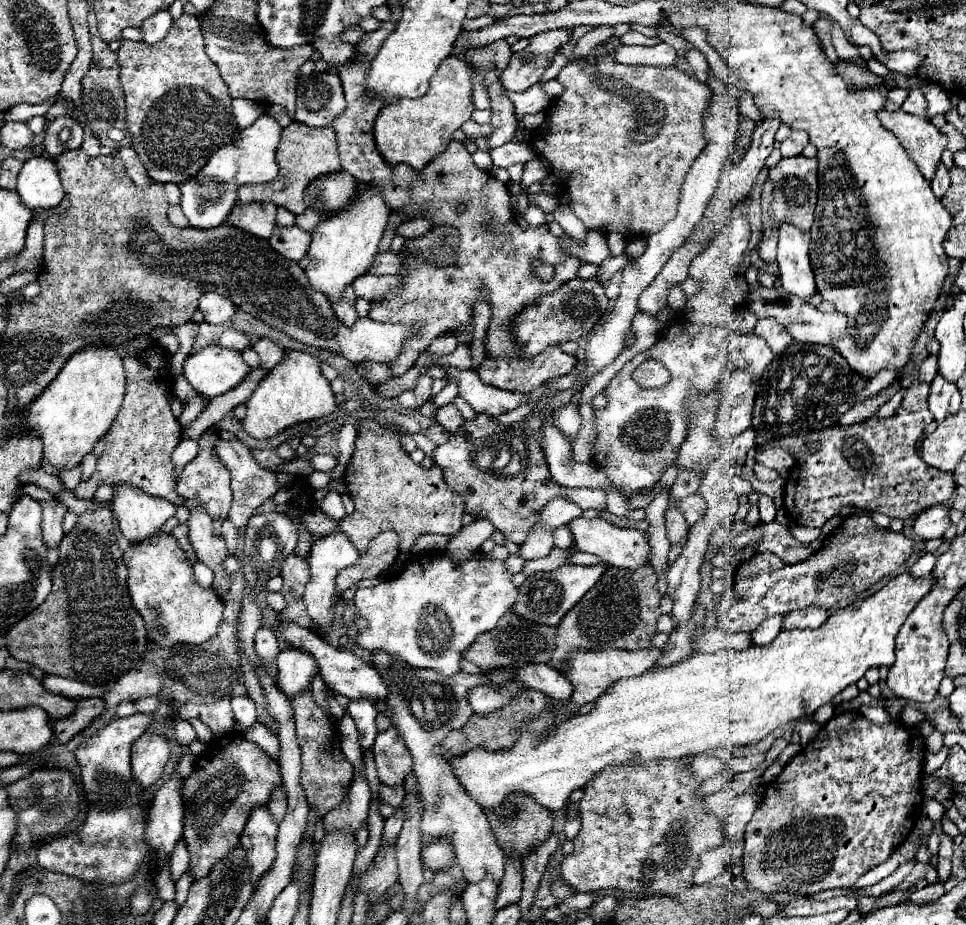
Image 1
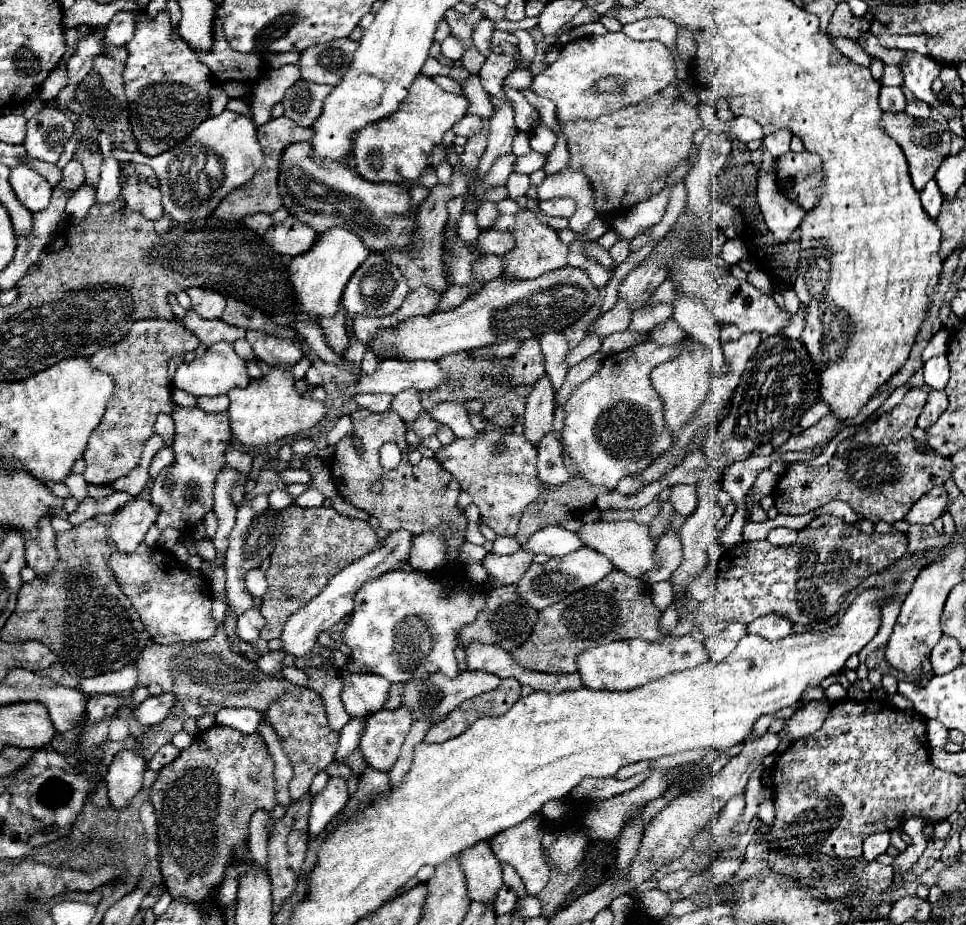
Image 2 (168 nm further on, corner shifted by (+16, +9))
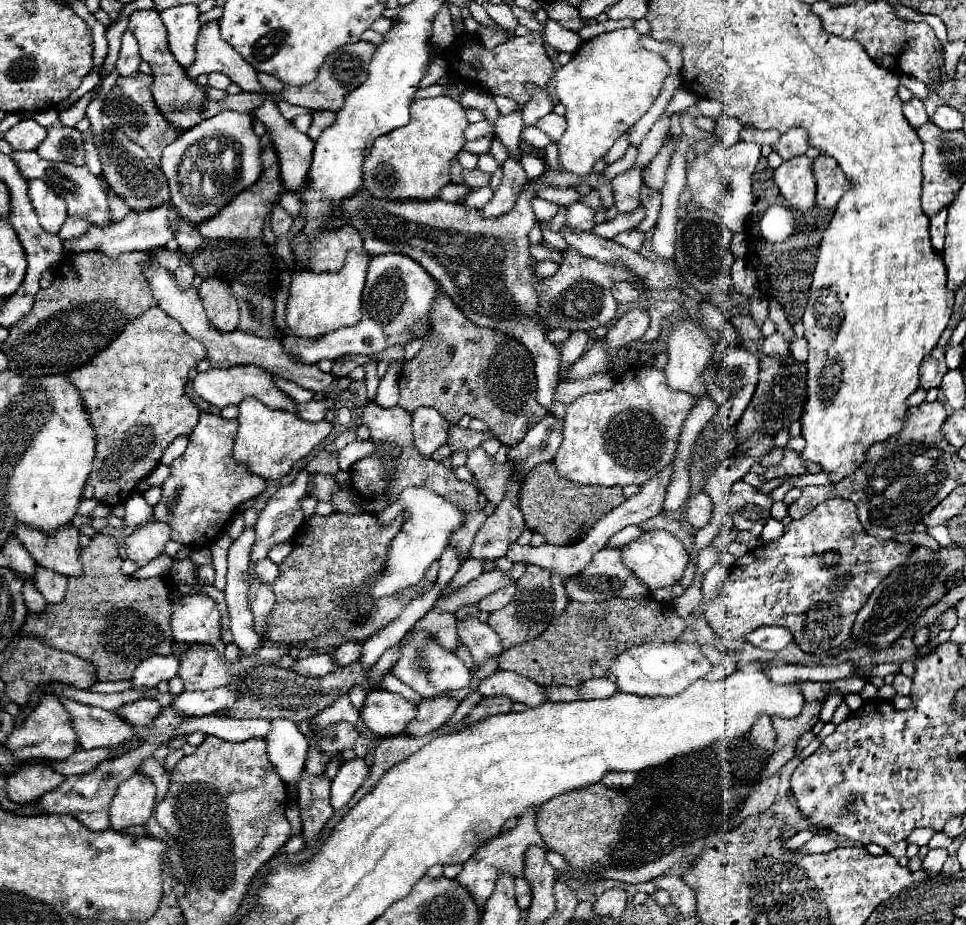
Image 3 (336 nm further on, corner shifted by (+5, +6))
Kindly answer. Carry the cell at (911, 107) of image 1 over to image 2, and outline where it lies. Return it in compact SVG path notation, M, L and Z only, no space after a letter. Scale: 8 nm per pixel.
M908 101L906 113L910 117L916 117L916 119L928 119L930 117L930 107L924 101Z

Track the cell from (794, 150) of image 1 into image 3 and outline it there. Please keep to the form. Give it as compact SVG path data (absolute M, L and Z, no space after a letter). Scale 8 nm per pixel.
M791 128L787 134L781 136L781 140L773 146L773 150L783 158L789 160L793 156L801 156L805 154L805 150L809 148L807 144L807 132L801 128Z

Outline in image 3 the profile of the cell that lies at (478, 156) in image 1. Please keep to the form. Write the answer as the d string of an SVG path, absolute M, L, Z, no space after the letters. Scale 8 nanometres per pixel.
M479 154L477 156L477 170L485 172L485 174L493 174L498 168L499 164L491 154Z

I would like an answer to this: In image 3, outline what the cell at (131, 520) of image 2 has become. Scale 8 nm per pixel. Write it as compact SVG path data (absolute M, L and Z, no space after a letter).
M147 522L139 526L133 534L127 536L125 546L127 546L127 556L135 560L139 566L145 566L149 560L157 558L163 552L165 542L169 540L169 526L163 522Z

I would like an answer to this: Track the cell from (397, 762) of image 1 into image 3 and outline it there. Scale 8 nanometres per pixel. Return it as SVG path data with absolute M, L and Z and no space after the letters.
M435 696L435 698L429 698L429 700L421 700L417 704L415 722L411 722L405 736L421 738L421 736L437 730L439 726L443 726L451 718L457 704L459 702L451 696Z

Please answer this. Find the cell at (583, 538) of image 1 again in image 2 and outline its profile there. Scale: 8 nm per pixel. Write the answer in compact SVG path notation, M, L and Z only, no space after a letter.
M620 521L620 523L584 523L578 531L584 545L604 553L616 569L628 573L630 577L642 577L644 573L658 567L656 559L656 539L650 535L650 527L634 521Z

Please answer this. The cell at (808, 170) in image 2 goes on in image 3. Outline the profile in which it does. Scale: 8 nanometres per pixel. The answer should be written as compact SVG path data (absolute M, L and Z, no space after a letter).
M823 154L811 162L811 170L817 182L817 206L825 210L835 208L843 192L849 188L849 182L843 176L843 170L833 158Z

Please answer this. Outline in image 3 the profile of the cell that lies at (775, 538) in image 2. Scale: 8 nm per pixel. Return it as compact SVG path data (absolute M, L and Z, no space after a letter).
M769 518L769 520L767 520L767 524L765 524L765 528L763 528L763 532L761 532L761 538L763 538L763 542L779 540L779 538L783 536L783 530L785 530L783 522Z

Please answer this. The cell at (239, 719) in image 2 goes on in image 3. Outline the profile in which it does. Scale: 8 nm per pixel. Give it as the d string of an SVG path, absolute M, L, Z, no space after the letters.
M271 720L271 730L265 736L265 744L267 756L271 758L277 774L285 782L297 782L309 748L309 740L299 732L297 724L291 720Z

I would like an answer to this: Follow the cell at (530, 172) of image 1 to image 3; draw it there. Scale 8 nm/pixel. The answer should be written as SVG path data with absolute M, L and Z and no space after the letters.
M635 28L613 30L583 42L571 62L555 72L555 94L567 110L567 130L557 142L561 170L577 176L591 174L593 164L613 142L653 106L669 72L661 54L643 48Z

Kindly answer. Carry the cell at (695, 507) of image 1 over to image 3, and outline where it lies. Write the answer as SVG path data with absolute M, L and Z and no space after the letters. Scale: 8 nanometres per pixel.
M701 490L701 492L695 492L689 496L687 508L685 508L685 518L695 528L703 528L711 518L711 510L713 510L711 496L705 490Z

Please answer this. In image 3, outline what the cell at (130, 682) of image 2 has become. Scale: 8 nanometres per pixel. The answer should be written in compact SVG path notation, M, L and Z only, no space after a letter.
M151 656L143 660L135 674L131 676L131 688L135 690L153 690L161 680L171 680L177 676L179 660L175 656Z

